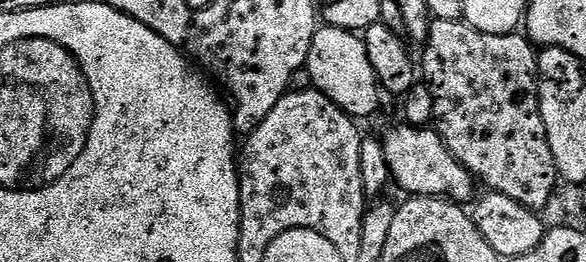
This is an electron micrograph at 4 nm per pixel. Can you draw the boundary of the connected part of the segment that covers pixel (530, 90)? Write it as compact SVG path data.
M461 18L434 19L430 25L429 39L424 45L423 76L429 79L427 87L433 96L433 110L437 119L435 131L453 156L480 183L482 180L486 189L515 198L515 202L528 208L542 210L554 203L559 188L559 173L541 113L538 53L532 43L521 44L519 37L517 34L500 36L480 32Z

